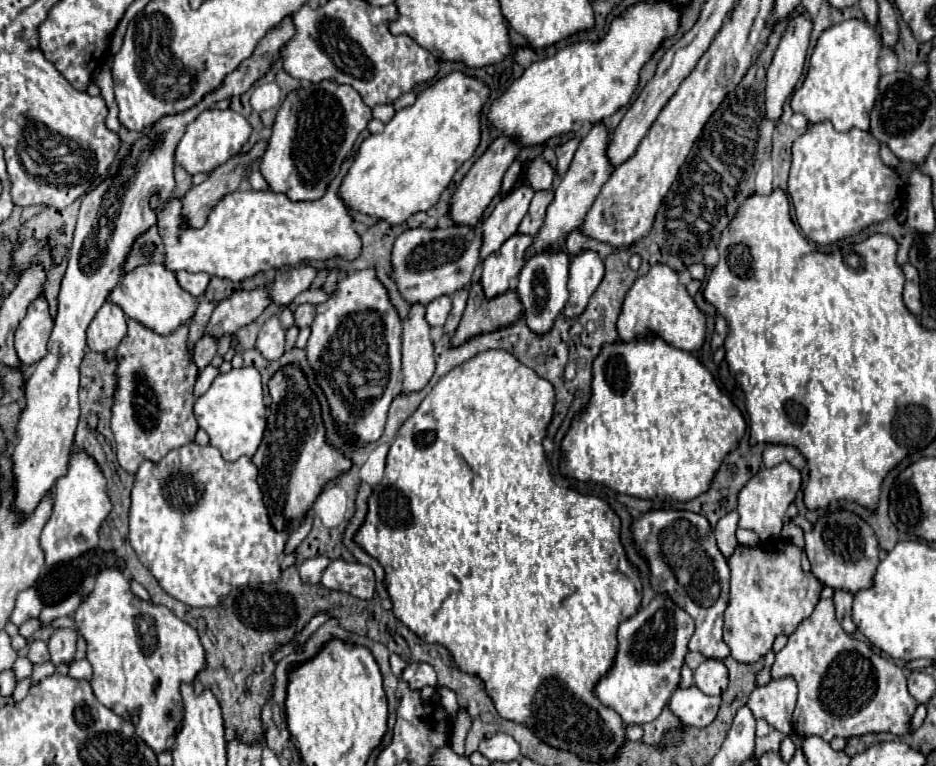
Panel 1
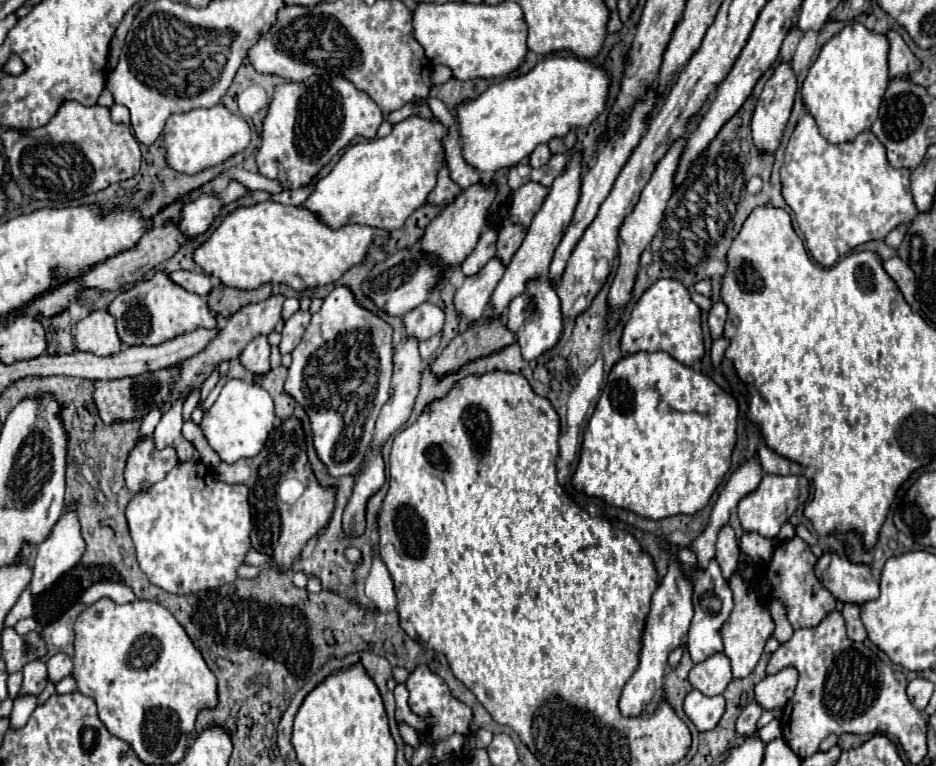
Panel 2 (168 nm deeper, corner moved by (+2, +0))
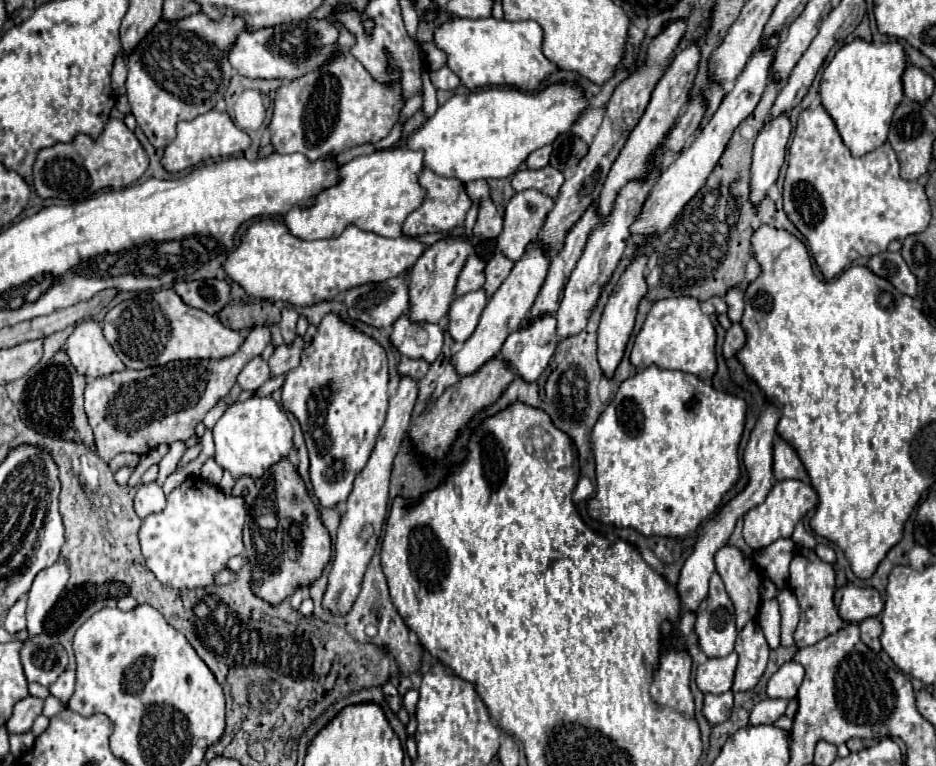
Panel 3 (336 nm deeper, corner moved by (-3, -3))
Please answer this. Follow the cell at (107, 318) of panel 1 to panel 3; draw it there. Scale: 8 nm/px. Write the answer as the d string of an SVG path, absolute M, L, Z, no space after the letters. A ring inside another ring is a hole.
M84 320L74 328L68 336L66 352L76 370L86 378L98 378L124 370L122 360L102 334L100 322L94 320Z

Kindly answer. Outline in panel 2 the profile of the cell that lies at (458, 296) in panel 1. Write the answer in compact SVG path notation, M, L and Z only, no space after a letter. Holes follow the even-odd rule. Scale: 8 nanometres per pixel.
M435 335L435 337L431 337L429 341L421 341L421 343L419 343L419 355L421 355L423 361L427 361L427 359L433 357L435 349L439 347L439 341L441 341L441 335Z

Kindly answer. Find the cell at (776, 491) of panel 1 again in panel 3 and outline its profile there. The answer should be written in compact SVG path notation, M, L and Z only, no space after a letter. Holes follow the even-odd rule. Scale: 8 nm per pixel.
M782 480L782 482L776 482L768 494L768 498L748 510L748 514L744 516L744 540L746 544L752 548L752 550L762 550L766 546L770 546L774 540L780 540L780 538L790 538L792 532L794 532L794 526L796 522L816 506L816 490L802 482L802 480Z

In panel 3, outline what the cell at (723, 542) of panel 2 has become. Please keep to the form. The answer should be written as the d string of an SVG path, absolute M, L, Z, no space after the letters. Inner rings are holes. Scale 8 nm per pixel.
M724 546L716 552L716 572L722 576L722 582L726 586L728 596L734 602L736 608L736 626L738 630L742 630L746 626L746 622L750 622L760 606L760 594L758 594L758 586L760 586L760 572L756 568L756 564L752 560L746 560L744 554L734 548L734 546Z

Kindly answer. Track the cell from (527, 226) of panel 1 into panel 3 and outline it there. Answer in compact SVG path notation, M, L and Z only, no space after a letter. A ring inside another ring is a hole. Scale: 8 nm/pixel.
M496 252L488 266L486 266L486 284L484 284L484 290L488 294L488 298L500 288L500 284L508 278L510 270L512 270L514 262L510 258L506 258L502 252Z

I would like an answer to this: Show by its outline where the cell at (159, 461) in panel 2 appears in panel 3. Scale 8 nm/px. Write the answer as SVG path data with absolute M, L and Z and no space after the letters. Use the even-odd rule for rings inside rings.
M156 480L138 486L136 498L134 498L134 510L140 518L146 518L152 512L160 512L164 506L166 506L166 498L164 498L162 486Z

